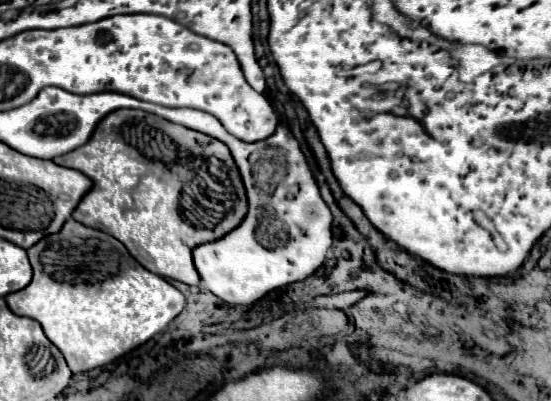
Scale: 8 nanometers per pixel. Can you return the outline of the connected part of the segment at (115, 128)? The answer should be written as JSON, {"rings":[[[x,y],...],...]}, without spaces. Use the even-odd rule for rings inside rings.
{"rings":[[[127,110],[111,112],[109,116],[105,116],[99,122],[99,126],[95,128],[95,132],[87,144],[79,146],[63,156],[57,156],[55,162],[61,166],[79,170],[93,180],[93,188],[89,190],[89,194],[83,196],[83,200],[79,202],[79,206],[73,212],[73,218],[77,222],[115,236],[119,242],[125,244],[129,254],[143,268],[151,270],[153,274],[159,274],[161,278],[179,280],[189,286],[197,286],[201,282],[199,272],[195,270],[195,264],[193,264],[193,248],[199,244],[205,244],[205,242],[219,240],[225,234],[229,234],[231,230],[235,230],[243,222],[247,208],[249,208],[239,168],[237,168],[229,148],[221,140],[211,138],[203,132],[189,130],[185,126],[167,122],[153,114],[147,116],[137,110],[133,110],[131,116]],[[131,124],[157,124],[159,132],[169,136],[177,144],[177,148],[181,152],[185,152],[177,158],[177,166],[165,168],[159,162],[147,160],[135,146],[127,144],[121,134],[121,126],[131,126]],[[199,156],[201,158],[217,156],[221,162],[225,162],[229,166],[229,178],[233,182],[233,192],[235,192],[235,206],[227,208],[221,218],[219,216],[211,218],[209,228],[189,226],[181,220],[181,214],[179,214],[179,200],[183,196],[183,186],[191,180],[191,166],[183,166],[183,164],[187,164]]]}

